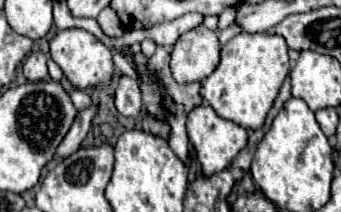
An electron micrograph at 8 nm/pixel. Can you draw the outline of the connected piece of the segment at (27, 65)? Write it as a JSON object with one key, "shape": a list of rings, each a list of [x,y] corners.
{"shape":[[[33,52],[25,62],[23,62],[23,74],[29,82],[41,82],[49,80],[47,72],[47,56],[43,52]]]}

